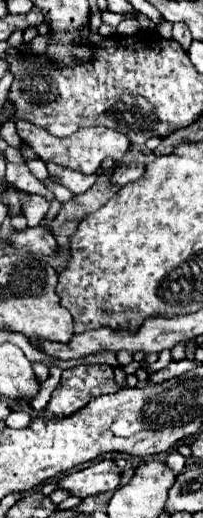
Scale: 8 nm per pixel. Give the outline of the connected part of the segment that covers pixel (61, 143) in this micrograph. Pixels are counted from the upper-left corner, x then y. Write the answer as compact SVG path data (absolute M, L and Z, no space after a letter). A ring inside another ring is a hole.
M19 119L17 133L23 139L23 143L29 145L45 163L55 163L55 165L61 165L61 167L67 167L67 169L73 169L73 171L79 171L85 175L97 173L103 159L107 159L107 157L111 157L113 161L121 161L129 147L129 141L127 141L127 137L123 137L123 133L119 133L115 129L107 129L107 127L87 127L87 129L73 133L71 137L61 139L61 137L47 133L47 129L43 129L39 125Z

